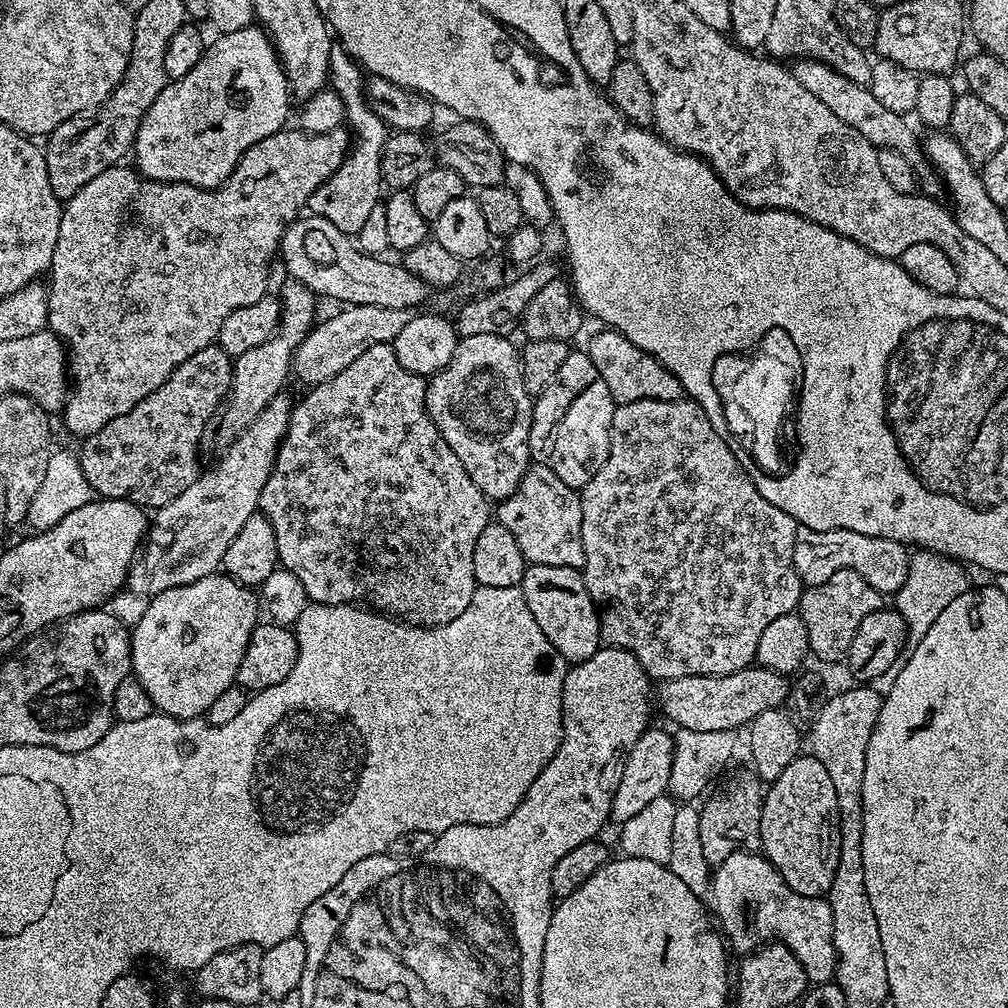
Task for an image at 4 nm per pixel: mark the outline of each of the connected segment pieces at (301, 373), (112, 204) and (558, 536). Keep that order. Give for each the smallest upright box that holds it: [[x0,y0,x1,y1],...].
[[291,304,414,386],[47,126,354,438],[494,463,586,569]]

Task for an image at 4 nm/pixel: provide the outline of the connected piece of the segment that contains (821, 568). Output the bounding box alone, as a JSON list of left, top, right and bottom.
[794,527,910,594]

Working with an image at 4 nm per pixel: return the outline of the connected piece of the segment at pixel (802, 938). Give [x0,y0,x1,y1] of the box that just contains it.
[710,850,838,986]

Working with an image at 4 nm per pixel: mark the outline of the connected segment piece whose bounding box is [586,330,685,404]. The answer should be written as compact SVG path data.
M600 331L604 332L593 334L592 341L586 345L586 351L590 362L594 362L594 370L598 370L602 382L606 382L606 390L610 390L610 394L617 404L638 402L639 400L670 402L679 400L685 395L682 382L678 382L676 375L670 370L666 370L666 366L662 366L662 362L658 362L658 358L654 358L650 354L646 354L646 350L634 346L634 342L630 342L630 338L626 338L620 332Z

